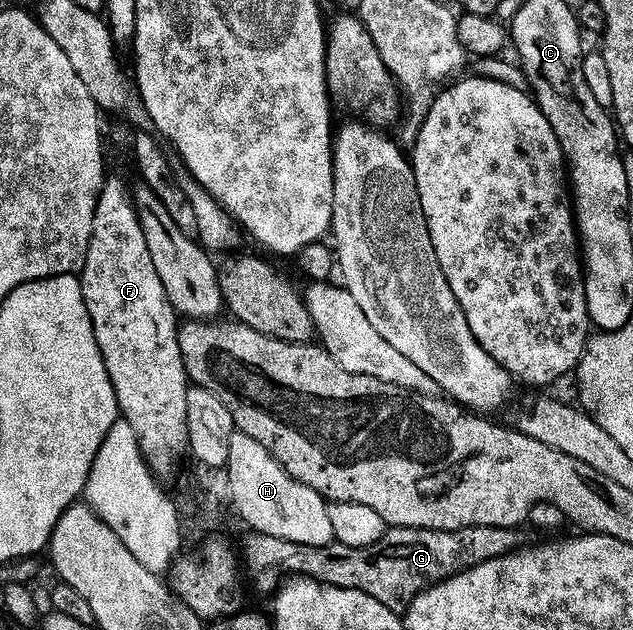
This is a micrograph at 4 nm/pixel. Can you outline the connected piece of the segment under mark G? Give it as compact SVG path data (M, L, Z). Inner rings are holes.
M391 526L387 529L383 541L364 548L348 548L348 544L340 544L333 540L321 544L298 543L276 539L275 536L267 534L250 532L242 542L242 554L246 557L246 570L250 573L250 578L258 590L271 589L270 591L273 591L283 576L301 576L322 582L326 586L359 590L372 596L372 600L380 600L380 604L384 604L384 608L402 612L420 591L434 586L438 582L443 582L446 578L451 578L459 570L467 570L469 566L475 566L484 560L492 560L501 554L510 553L519 545L518 533L517 529L504 526L469 526L459 530L429 530L411 526Z

